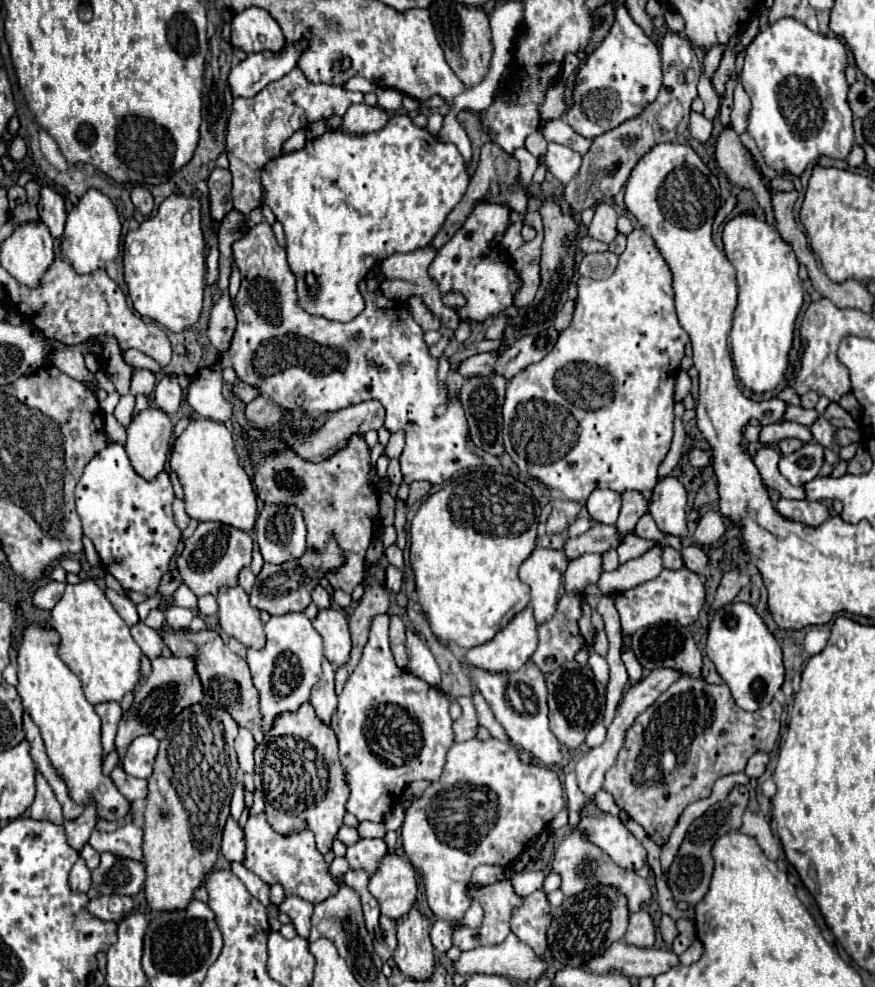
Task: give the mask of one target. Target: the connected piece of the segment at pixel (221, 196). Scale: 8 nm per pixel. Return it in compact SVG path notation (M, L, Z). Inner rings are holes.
M215 169L207 181L209 197L211 197L211 219L221 221L231 209L231 171Z

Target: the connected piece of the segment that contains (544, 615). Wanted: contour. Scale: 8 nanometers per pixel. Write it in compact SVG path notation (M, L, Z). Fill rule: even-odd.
M537 547L519 569L519 579L531 587L531 607L535 621L549 621L557 609L561 595L565 593L563 575L567 559L563 551Z

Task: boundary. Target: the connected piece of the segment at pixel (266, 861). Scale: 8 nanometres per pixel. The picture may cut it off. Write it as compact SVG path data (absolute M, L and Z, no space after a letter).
M261 813L249 817L245 825L245 841L247 841L247 859L243 865L267 885L279 883L283 885L285 895L297 895L309 903L325 901L327 897L337 893L339 885L333 881L329 873L329 865L325 863L323 855L317 851L311 831L301 831L291 837L279 835L271 829L271 825L267 825L265 815Z

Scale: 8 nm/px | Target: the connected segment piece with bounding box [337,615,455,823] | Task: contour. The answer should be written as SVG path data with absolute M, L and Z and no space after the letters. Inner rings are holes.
M379 615L379 617L375 617L375 619L373 619L373 625L371 625L369 641L367 641L367 645L365 645L365 649L363 649L363 657L361 657L357 669L355 669L355 671L351 673L351 677L347 679L347 683L345 683L345 687L343 687L341 695L339 695L339 707L337 707L339 759L341 759L341 765L343 765L345 781L347 781L349 791L351 791L345 809L347 809L349 813L353 813L353 815L357 817L357 821L375 821L375 823L381 823L381 821L383 821L383 817L393 809L393 805L399 801L401 793L407 789L409 783L421 781L421 779L425 779L425 781L429 781L429 783L435 783L435 781L439 779L443 767L445 767L445 755L447 755L449 747L455 743L455 741L453 741L453 719L451 719L451 715L449 715L449 705L451 705L449 693L441 691L439 687L429 685L427 681L423 681L423 687L421 687L421 685L417 683L417 677L415 677L415 675L409 675L409 673L405 673L403 669L399 669L399 667L395 665L395 659L393 659L391 649L389 649L389 635L387 635L387 631L389 631L389 615Z

